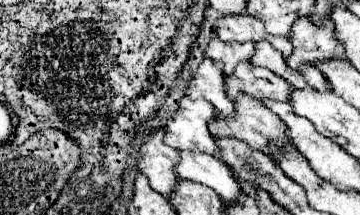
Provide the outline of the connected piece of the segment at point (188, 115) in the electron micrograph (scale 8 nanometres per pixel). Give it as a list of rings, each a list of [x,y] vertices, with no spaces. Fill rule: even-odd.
[[[183,97],[179,109],[165,123],[163,141],[173,149],[199,149],[213,157],[221,157],[209,129],[207,121],[215,117],[215,107],[207,99]]]

